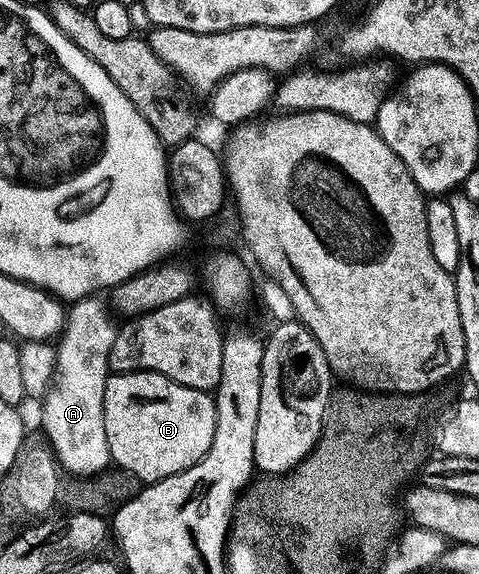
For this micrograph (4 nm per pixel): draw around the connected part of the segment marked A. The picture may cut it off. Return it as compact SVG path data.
M99 295L84 297L74 302L68 310L67 326L56 348L58 367L55 384L43 403L45 404L43 427L50 441L48 444L58 464L76 478L96 478L99 474L107 473L113 465L109 438L105 429L105 393L108 378L112 376L111 352L117 343L121 329L120 326L115 326L116 318L108 302L106 305L103 299Z

